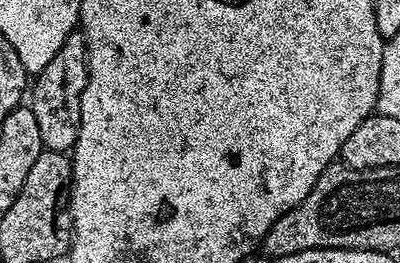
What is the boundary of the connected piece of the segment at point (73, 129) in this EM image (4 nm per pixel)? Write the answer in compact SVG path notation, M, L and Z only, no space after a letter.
M75 32L71 36L67 36L67 40L63 44L63 48L59 48L59 52L55 52L55 60L51 60L51 64L47 64L47 68L43 68L41 74L36 75L34 84L31 86L31 105L35 112L35 121L39 124L39 136L41 137L41 145L46 150L60 150L62 152L72 151L75 140L79 136L79 128L81 127L81 97L83 96L83 88L89 79L89 47L85 45L85 35Z

